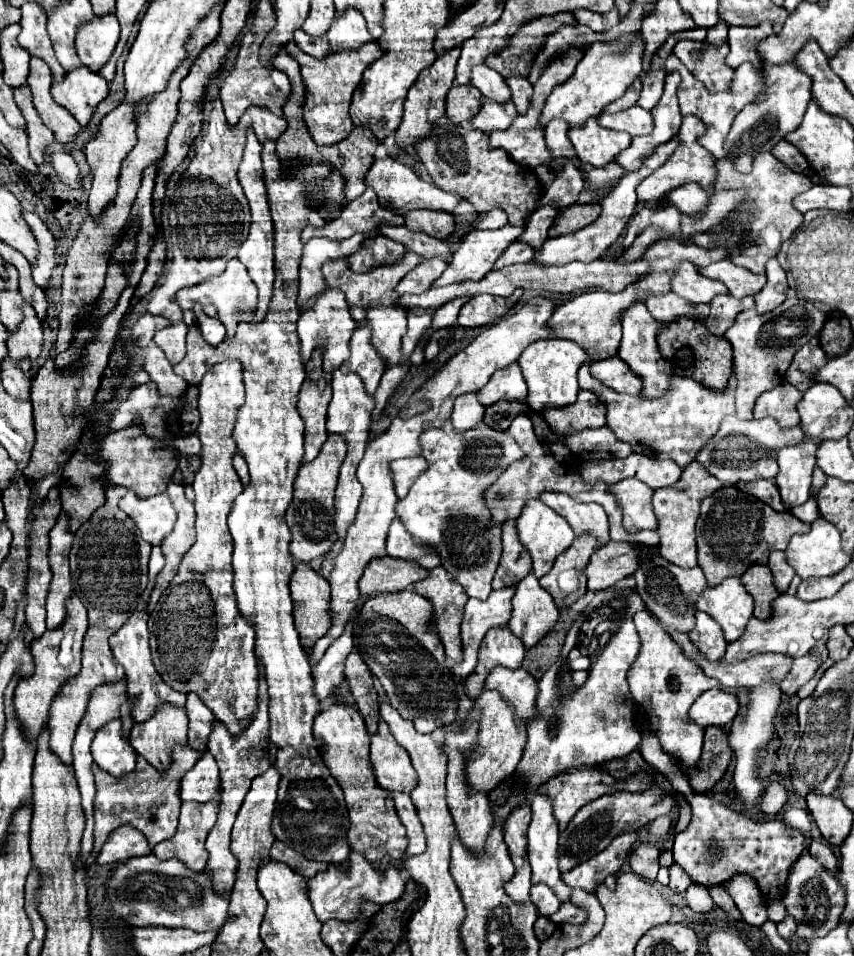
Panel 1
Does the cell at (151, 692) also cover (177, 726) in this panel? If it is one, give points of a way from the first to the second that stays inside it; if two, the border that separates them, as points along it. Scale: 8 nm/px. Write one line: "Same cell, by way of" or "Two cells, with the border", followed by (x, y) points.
Two cells, with the border (134, 722), (143, 722), (152, 717), (157, 707), (164, 702), (184, 707)

